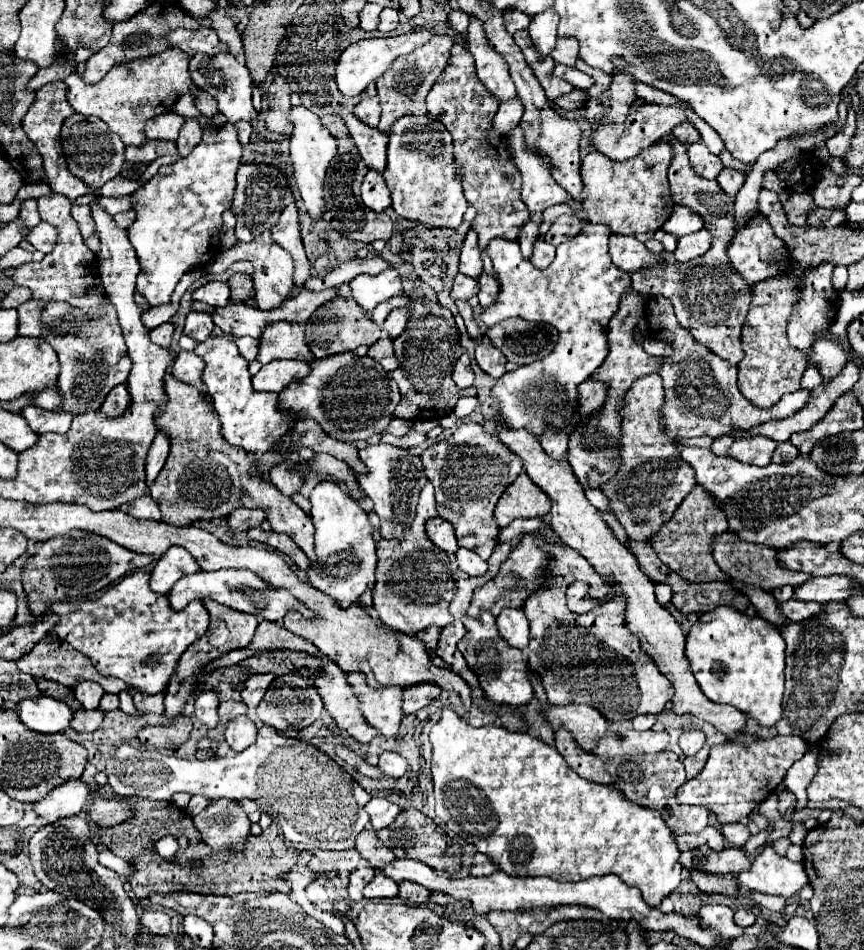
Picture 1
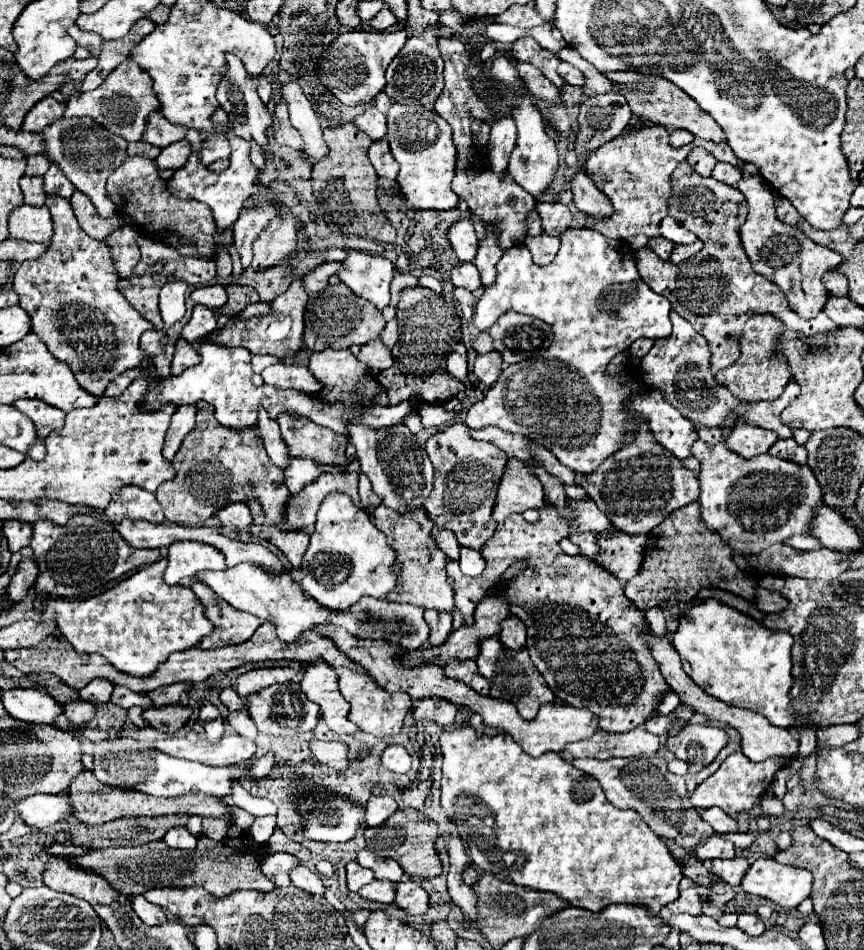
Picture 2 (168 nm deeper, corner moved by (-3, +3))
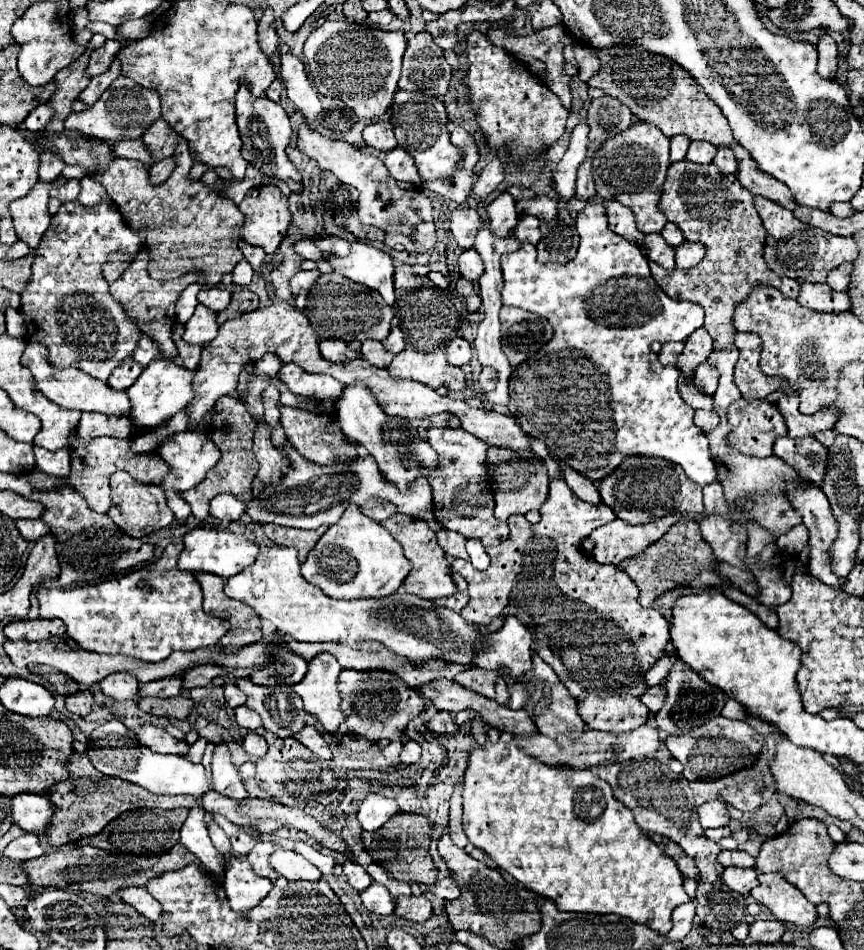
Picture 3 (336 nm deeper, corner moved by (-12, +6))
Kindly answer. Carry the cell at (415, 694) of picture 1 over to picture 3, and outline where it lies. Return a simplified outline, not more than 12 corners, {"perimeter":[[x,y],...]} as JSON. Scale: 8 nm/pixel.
{"perimeter":[[437,711],[427,723],[433,733],[457,733],[451,713]]}

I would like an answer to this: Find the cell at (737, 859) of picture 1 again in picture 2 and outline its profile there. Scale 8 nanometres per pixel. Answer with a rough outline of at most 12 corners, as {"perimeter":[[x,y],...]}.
{"perimeter":[[746,858],[712,860],[710,872],[738,886],[750,864]]}

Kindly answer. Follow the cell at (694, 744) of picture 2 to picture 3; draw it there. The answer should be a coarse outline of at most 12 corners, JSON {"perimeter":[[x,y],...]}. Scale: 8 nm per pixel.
{"perimeter":[[721,715],[665,745],[689,781],[751,765],[763,747],[745,721]]}

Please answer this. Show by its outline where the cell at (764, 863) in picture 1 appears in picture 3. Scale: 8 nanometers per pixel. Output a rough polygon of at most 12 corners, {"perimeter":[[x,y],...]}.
{"perimeter":[[759,875],[751,897],[779,921],[815,923],[815,905],[783,877]]}

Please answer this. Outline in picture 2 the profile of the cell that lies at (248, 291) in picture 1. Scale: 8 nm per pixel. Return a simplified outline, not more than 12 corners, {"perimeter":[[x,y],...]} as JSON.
{"perimeter":[[226,286],[224,316],[238,316],[248,304],[258,302],[250,286]]}

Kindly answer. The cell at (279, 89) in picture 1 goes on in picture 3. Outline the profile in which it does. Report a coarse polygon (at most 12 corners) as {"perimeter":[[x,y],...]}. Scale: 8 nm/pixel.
{"perimeter":[[299,127],[297,145],[359,189],[359,219],[387,247],[433,247],[431,201],[381,159]]}

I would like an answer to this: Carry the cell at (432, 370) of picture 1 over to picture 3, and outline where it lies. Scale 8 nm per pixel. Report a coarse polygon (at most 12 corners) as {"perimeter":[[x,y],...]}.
{"perimeter":[[409,265],[395,271],[405,335],[389,373],[431,389],[467,389],[447,341],[465,323],[463,301]]}

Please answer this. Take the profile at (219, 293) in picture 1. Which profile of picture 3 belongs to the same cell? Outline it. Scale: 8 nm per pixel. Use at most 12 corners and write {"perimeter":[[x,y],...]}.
{"perimeter":[[201,287],[197,299],[215,313],[227,309],[225,287]]}

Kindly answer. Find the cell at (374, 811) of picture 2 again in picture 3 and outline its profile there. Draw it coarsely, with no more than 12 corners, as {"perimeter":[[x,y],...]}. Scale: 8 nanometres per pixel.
{"perimeter":[[373,793],[357,811],[365,831],[375,831],[395,813],[395,799]]}

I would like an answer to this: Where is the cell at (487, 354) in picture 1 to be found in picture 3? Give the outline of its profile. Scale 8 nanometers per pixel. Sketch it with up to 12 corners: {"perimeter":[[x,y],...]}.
{"perimeter":[[483,367],[479,385],[483,391],[493,391],[497,373],[491,367]]}

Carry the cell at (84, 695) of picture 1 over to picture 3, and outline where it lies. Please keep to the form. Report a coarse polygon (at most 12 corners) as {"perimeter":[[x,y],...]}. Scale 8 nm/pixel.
{"perimeter":[[129,673],[105,677],[99,687],[107,697],[135,697],[139,681]]}

